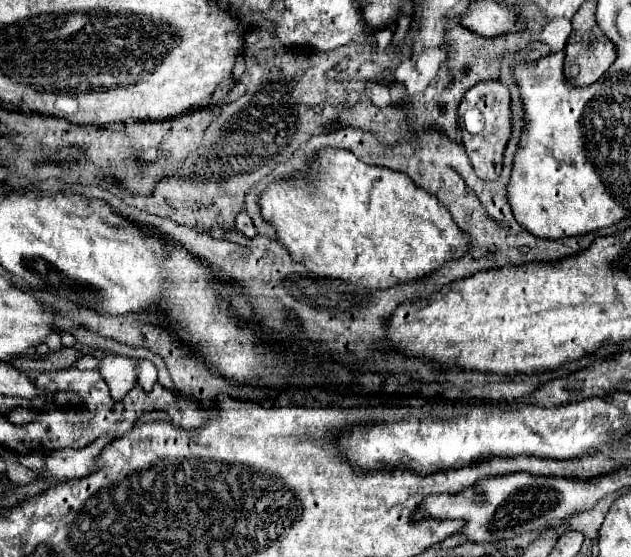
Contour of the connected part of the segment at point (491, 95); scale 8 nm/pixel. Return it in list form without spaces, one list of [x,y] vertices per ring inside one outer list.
[[[482,81],[478,85],[474,85],[472,89],[468,89],[462,97],[462,103],[458,107],[458,121],[462,125],[462,115],[466,109],[470,107],[478,107],[484,115],[484,129],[480,135],[470,135],[464,131],[464,147],[466,147],[466,155],[476,171],[476,175],[484,181],[492,181],[500,175],[500,169],[502,169],[502,153],[504,153],[504,147],[508,143],[508,137],[510,137],[510,93],[508,89],[498,83],[498,81]]]

